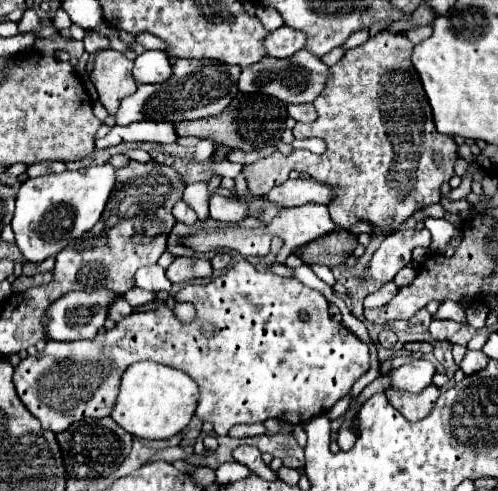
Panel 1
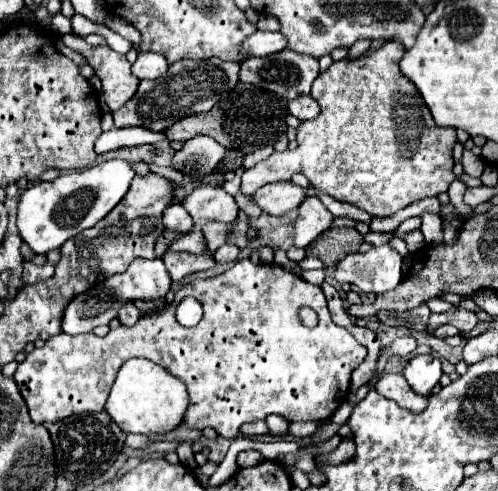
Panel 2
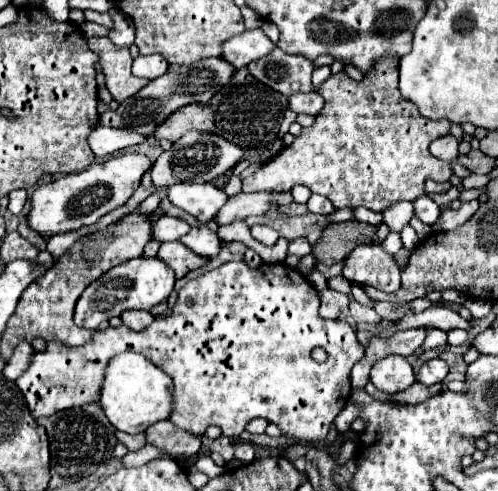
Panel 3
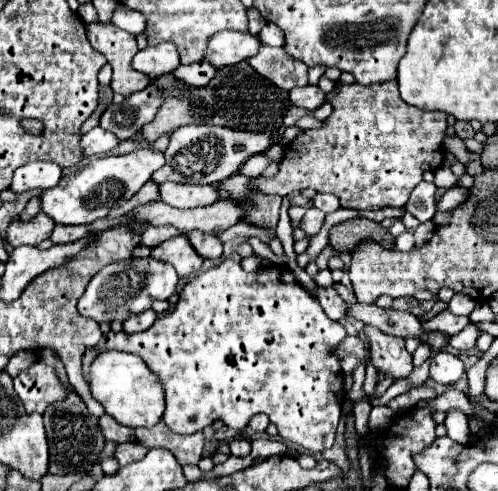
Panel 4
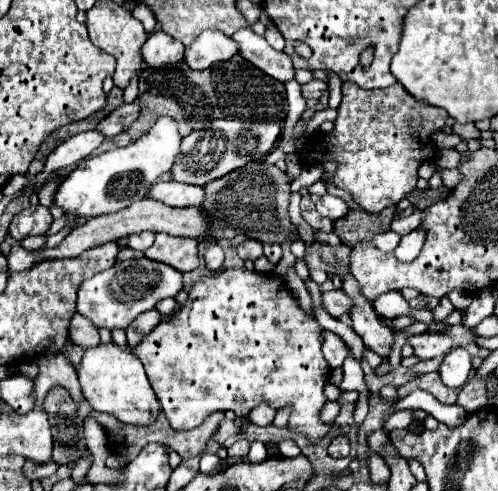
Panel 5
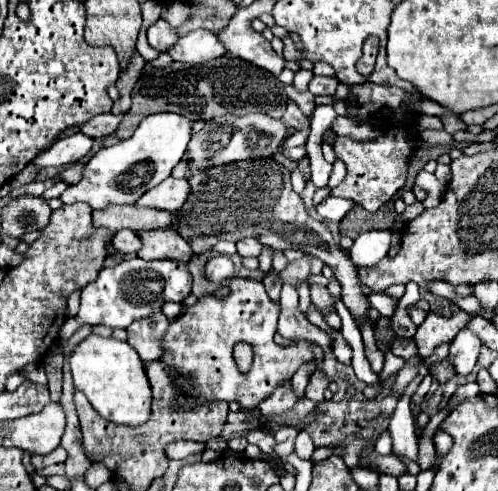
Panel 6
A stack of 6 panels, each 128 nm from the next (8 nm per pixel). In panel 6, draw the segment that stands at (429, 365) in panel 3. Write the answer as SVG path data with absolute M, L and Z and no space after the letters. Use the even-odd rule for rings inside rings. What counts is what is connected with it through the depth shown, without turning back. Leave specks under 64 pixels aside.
M462 328L456 334L456 338L450 344L450 356L448 356L448 360L456 368L456 374L466 376L466 374L472 372L472 368L478 360L480 348L482 348L482 340L478 340L476 332L472 332L468 328Z

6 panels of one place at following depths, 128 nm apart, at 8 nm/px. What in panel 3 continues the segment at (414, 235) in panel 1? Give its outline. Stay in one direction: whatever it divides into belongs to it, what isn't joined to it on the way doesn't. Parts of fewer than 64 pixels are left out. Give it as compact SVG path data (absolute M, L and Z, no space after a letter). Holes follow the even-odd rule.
M426 192L422 196L418 196L416 202L412 202L412 204L414 204L416 218L420 218L424 224L434 224L438 220L440 208L438 208L438 204ZM356 246L344 262L342 276L350 282L372 284L382 292L396 292L400 288L400 268L392 254L376 246Z

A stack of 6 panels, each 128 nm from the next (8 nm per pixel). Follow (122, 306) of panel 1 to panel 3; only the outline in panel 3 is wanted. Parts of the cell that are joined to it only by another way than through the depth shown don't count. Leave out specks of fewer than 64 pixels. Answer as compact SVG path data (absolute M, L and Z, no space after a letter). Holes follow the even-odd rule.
M128 310L128 312L122 312L120 318L132 330L144 330L154 320L154 316L148 310Z

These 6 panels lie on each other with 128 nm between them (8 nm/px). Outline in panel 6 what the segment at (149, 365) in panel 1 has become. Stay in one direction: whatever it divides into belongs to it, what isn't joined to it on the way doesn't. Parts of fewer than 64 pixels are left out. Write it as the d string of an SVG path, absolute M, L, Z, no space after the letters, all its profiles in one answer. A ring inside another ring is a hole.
M90 334L76 344L74 352L68 356L68 364L74 388L86 394L88 402L102 418L124 426L140 426L150 418L152 392L144 372L144 362L128 342Z

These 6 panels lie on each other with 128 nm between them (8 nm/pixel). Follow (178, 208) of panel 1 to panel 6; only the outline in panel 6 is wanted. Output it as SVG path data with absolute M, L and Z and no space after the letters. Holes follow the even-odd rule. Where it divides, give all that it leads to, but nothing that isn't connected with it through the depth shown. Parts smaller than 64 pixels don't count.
M120 230L112 238L112 246L114 246L116 252L132 254L132 252L138 252L140 250L140 238L132 230Z

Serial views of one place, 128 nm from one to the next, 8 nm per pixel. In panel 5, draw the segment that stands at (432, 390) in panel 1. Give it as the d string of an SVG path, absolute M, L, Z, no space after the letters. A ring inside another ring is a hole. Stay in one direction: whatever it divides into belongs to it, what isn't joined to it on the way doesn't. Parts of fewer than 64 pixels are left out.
M350 272L342 274L342 290L354 302L350 312L354 332L364 340L364 346L368 346L372 352L380 356L388 356L394 340L394 332L380 322L378 314L372 308L372 302L360 296L360 286L356 284L356 278L350 276Z

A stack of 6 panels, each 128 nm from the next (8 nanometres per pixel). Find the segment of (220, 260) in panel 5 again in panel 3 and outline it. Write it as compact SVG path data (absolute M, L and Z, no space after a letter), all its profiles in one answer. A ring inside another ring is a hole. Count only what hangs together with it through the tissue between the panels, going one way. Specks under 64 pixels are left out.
M204 226L192 227L188 234L180 238L180 242L186 244L192 252L196 252L200 256L206 256L206 258L212 258L220 252L218 236Z

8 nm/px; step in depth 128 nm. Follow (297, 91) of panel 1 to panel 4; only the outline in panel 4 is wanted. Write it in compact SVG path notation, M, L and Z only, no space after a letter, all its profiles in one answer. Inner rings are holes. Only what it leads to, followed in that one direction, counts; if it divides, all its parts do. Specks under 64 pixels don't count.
M262 44L258 54L248 58L248 64L258 74L262 74L264 78L268 78L270 82L274 82L284 90L292 90L296 86L308 84L308 76L306 76L308 68L300 60L290 58L284 52L284 48L272 48Z

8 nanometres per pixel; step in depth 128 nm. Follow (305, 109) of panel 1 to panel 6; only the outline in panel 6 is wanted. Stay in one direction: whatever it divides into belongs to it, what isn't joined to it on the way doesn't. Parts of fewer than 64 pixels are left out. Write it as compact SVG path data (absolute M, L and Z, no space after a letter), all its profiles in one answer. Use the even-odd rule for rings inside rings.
M314 76L308 90L316 96L318 94L334 94L338 84L340 84L340 80L336 76Z

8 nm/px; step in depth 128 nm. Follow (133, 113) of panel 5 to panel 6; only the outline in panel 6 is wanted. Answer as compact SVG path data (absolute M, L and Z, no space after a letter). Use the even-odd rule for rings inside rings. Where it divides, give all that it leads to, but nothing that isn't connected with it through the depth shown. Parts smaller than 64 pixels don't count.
M98 114L94 118L90 118L88 122L80 124L80 132L84 132L86 136L90 138L100 138L100 136L108 136L108 134L114 134L114 130L118 128L122 120L122 114L114 116L114 114Z

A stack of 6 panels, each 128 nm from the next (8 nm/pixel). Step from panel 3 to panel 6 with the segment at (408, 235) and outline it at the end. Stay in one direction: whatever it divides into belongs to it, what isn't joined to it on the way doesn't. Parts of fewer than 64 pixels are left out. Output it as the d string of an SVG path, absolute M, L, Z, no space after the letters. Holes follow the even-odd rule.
M390 230L364 232L354 240L354 246L348 250L348 256L356 264L356 268L376 266L380 260L386 258L390 250L390 238L392 238Z

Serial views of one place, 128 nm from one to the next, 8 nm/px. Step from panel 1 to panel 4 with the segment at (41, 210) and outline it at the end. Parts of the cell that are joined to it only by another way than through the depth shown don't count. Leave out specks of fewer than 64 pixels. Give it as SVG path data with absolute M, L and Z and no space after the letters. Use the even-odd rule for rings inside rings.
M140 148L124 156L94 158L80 170L64 174L58 186L42 192L42 212L46 212L56 224L90 224L104 218L112 208L128 202L162 166L164 152L154 148Z

